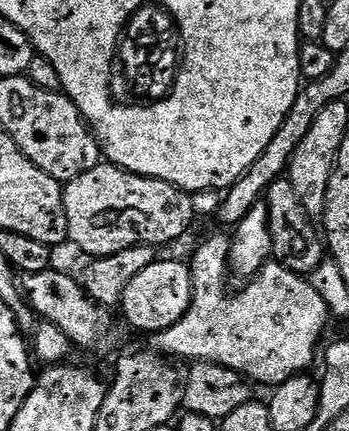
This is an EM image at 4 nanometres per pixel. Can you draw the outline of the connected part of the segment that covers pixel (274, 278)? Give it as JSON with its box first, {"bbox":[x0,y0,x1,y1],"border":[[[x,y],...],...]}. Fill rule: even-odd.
{"bbox":[156,232,332,386],"border":[[[214,232],[198,249],[194,252],[194,260],[189,261],[190,276],[194,279],[194,293],[192,294],[192,302],[188,306],[186,313],[180,318],[180,322],[176,322],[171,328],[163,328],[161,332],[157,333],[156,340],[158,344],[166,352],[175,352],[178,356],[187,356],[187,361],[190,362],[205,362],[207,364],[221,364],[223,368],[231,368],[237,372],[242,373],[243,376],[249,378],[251,381],[257,382],[259,385],[270,384],[269,386],[277,386],[282,384],[288,378],[305,373],[306,368],[314,360],[314,355],[318,352],[318,339],[322,336],[322,331],[326,328],[326,323],[332,320],[332,313],[330,307],[324,302],[324,298],[320,298],[320,294],[316,294],[316,290],[310,285],[307,277],[296,274],[292,270],[288,270],[282,264],[277,262],[267,262],[255,276],[249,281],[247,288],[239,290],[235,296],[229,296],[226,293],[226,276],[231,275],[230,270],[230,242],[231,237],[226,236],[222,232]]]}

